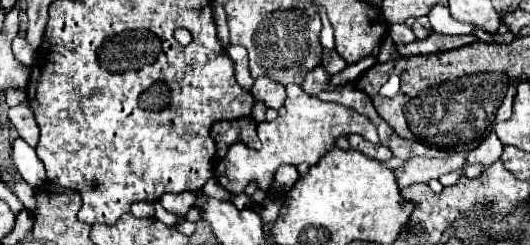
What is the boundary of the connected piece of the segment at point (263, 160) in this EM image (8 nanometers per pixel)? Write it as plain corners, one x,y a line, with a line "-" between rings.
291,83
287,85
287,113
283,117
277,117
275,121
263,121
257,125
257,135
262,143
261,149
255,151
243,143
233,143
227,155
217,163
215,179
219,181
221,187
225,187
231,193
243,193
251,181
257,181
261,189
269,189
277,167
287,163
315,165
335,145
333,141
339,135
349,135
349,133
359,133
367,141
379,143
377,129
367,115
361,115
355,109
339,103
315,99
307,95
299,85

